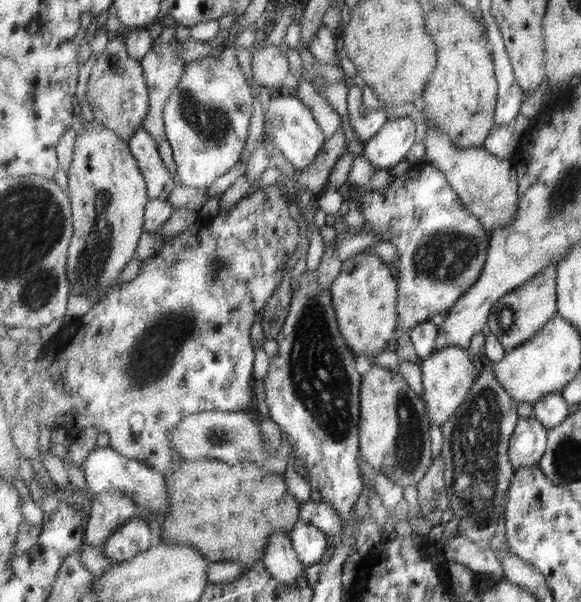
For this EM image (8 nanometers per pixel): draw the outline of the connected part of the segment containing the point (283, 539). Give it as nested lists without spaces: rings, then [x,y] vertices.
[[[280,530],[269,539],[265,546],[265,557],[263,563],[267,571],[283,585],[295,585],[297,579],[306,570],[300,557],[294,549],[289,532]]]

